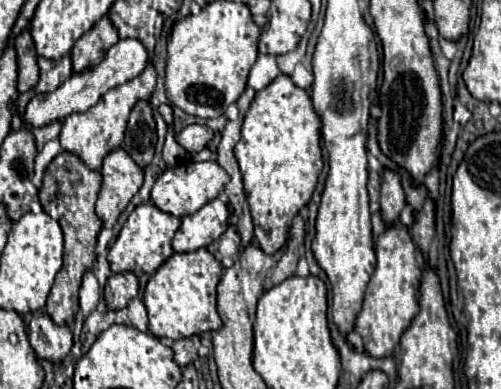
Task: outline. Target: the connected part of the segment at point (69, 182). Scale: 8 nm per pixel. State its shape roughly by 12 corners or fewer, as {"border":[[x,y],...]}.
{"border":[[62,151],[40,203],[64,231],[64,265],[46,301],[72,323],[96,261],[102,175]]}

